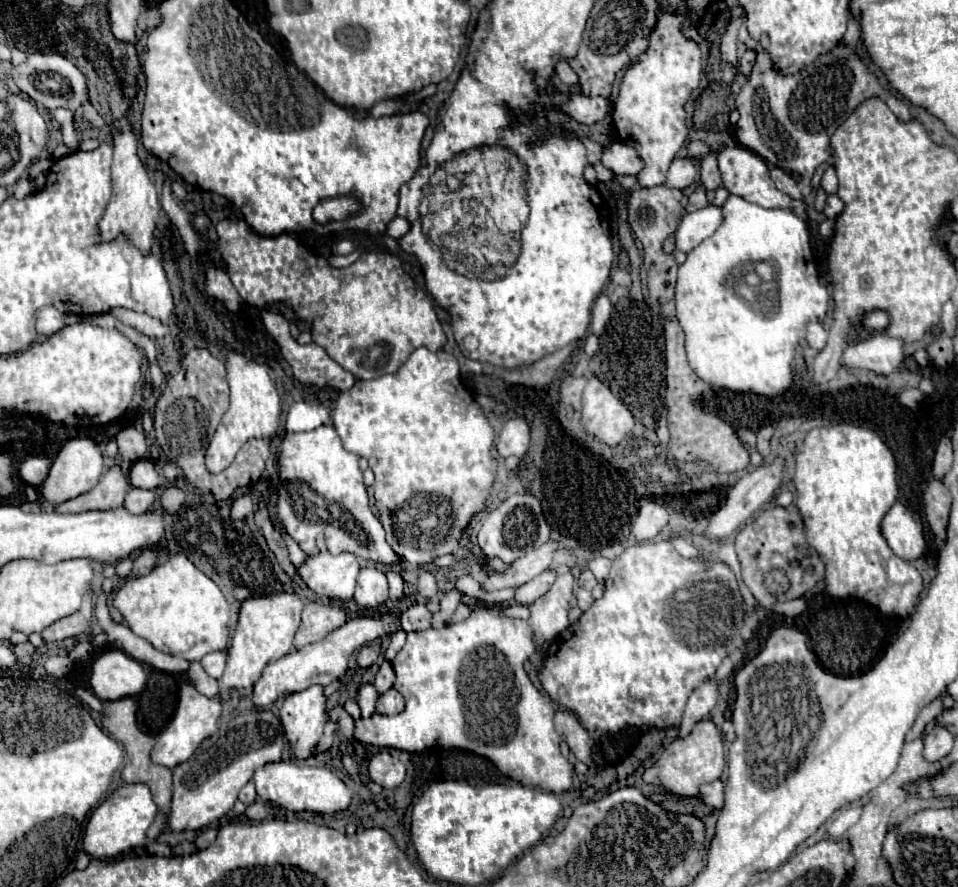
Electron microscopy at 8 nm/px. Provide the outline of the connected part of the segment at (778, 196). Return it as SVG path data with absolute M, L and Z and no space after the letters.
M722 145L716 149L716 159L718 159L718 167L722 173L722 185L728 193L734 193L750 203L762 205L762 207L782 207L782 209L796 209L796 213L800 213L800 217L806 219L804 215L804 203L802 201L794 201L788 195L780 193L774 187L774 181L770 179L770 171L764 159L760 159L756 153L748 151L741 146L728 147Z

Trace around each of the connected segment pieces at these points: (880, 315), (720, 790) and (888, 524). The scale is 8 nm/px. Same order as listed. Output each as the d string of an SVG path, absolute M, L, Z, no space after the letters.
M872 311L864 315L862 325L866 327L866 331L882 331L888 325L888 315L884 311Z
M714 781L710 785L702 785L698 799L704 805L712 807L712 809L720 809L724 805L724 785L722 785L722 781Z
M894 503L890 507L890 511L884 515L880 523L880 529L886 543L898 557L906 561L914 561L922 557L926 549L922 525L914 521L912 513L902 503Z

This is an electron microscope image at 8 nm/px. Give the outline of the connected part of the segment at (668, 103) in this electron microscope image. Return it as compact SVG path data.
M660 11L650 33L650 45L626 69L614 103L614 125L624 145L636 149L644 167L636 175L642 187L662 185L676 153L688 143L688 123L684 105L700 85L702 51L684 35L686 15L682 11Z

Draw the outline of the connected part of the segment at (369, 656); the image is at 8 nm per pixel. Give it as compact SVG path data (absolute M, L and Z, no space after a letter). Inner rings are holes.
M364 645L364 647L358 651L358 657L356 657L356 661L358 661L360 667L370 667L370 665L374 665L378 659L380 659L380 649L374 647L374 645Z

